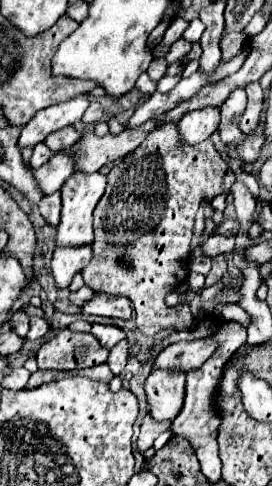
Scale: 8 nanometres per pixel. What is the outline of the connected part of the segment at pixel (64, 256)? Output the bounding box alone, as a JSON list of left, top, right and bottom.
[52,245,92,287]

